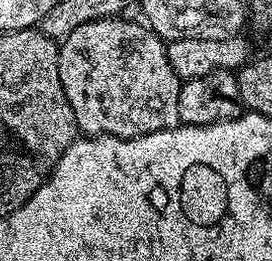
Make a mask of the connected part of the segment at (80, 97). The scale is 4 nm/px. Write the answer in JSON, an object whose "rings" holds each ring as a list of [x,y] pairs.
{"rings":[[[115,17],[112,19],[101,19],[100,21],[88,21],[84,25],[80,25],[80,29],[72,29],[72,33],[68,33],[66,39],[61,40],[58,49],[58,64],[60,65],[60,85],[64,85],[64,93],[68,97],[68,101],[72,105],[72,113],[78,122],[79,132],[83,136],[91,135],[111,135],[112,137],[120,137],[121,139],[131,139],[137,135],[147,135],[148,133],[156,133],[157,131],[168,131],[172,127],[179,126],[178,118],[180,117],[180,89],[183,80],[178,78],[178,74],[172,69],[172,65],[168,61],[168,53],[166,52],[166,43],[160,38],[156,32],[150,30],[145,22],[137,21],[133,23],[127,17]]]}

